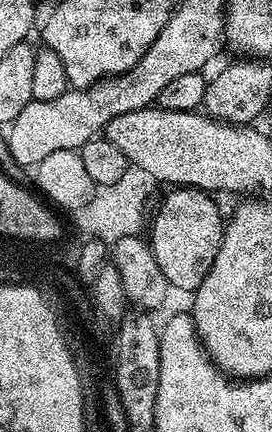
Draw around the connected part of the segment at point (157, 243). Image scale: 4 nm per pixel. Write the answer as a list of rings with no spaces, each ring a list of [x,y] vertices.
[[[178,187],[167,191],[170,192],[163,197],[154,215],[148,242],[167,284],[171,288],[179,287],[182,291],[193,293],[204,281],[204,277],[208,277],[212,261],[216,261],[216,253],[222,244],[224,215],[222,219],[217,205],[210,200],[213,198],[196,187]]]

